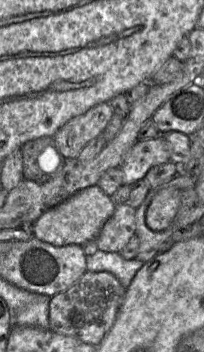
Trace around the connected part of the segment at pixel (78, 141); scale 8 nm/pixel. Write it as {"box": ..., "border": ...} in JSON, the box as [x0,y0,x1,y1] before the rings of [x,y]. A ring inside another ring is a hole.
{"box":[52,102,113,158],"border":[[[102,102],[70,119],[52,136],[61,154],[66,158],[78,158],[86,144],[103,133],[113,115],[111,105]]]}

